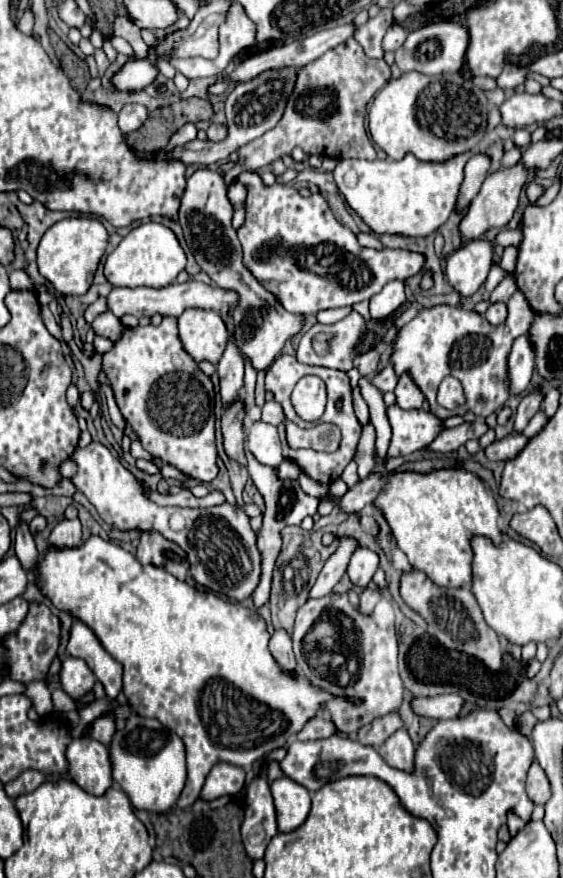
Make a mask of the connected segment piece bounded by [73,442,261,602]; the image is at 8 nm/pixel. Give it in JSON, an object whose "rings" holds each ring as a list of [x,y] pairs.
{"rings":[[[99,442],[77,448],[73,454],[79,470],[73,484],[97,508],[99,516],[119,530],[155,530],[167,540],[179,544],[191,564],[191,576],[197,584],[231,600],[245,600],[253,594],[261,576],[261,552],[257,548],[257,534],[249,526],[249,516],[229,502],[213,508],[179,508],[159,506],[143,496],[143,482],[139,482],[123,464]]]}

